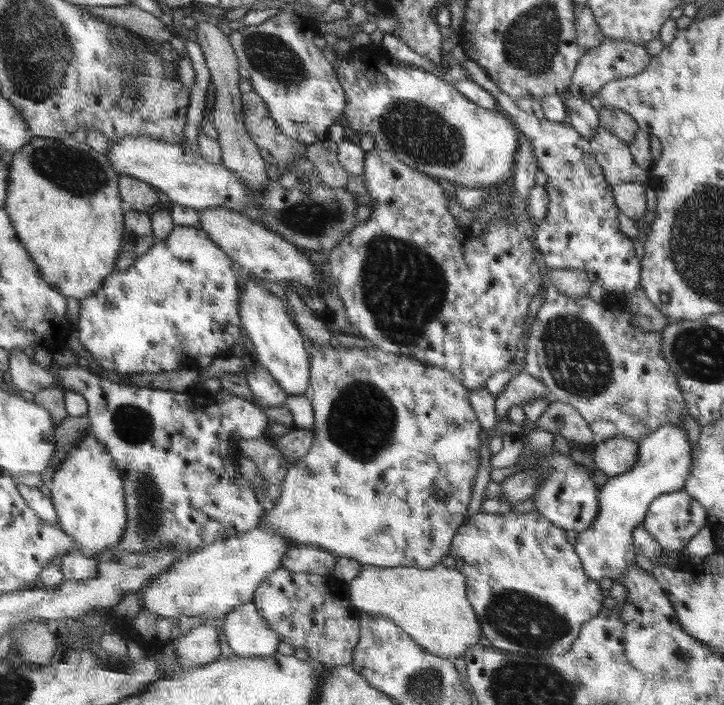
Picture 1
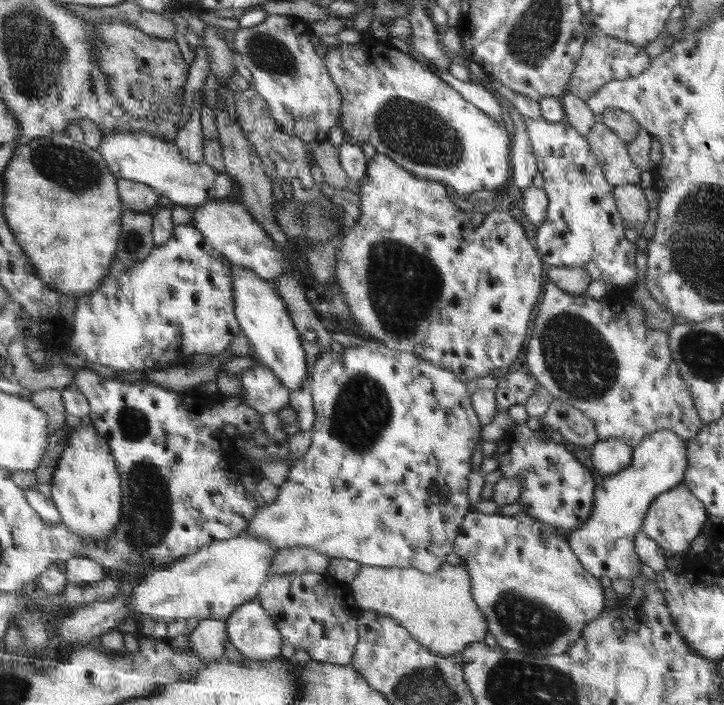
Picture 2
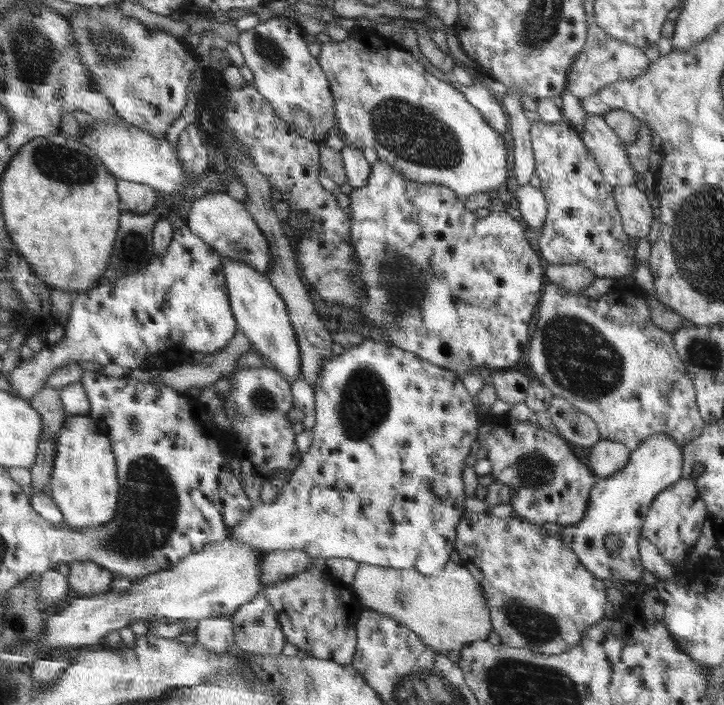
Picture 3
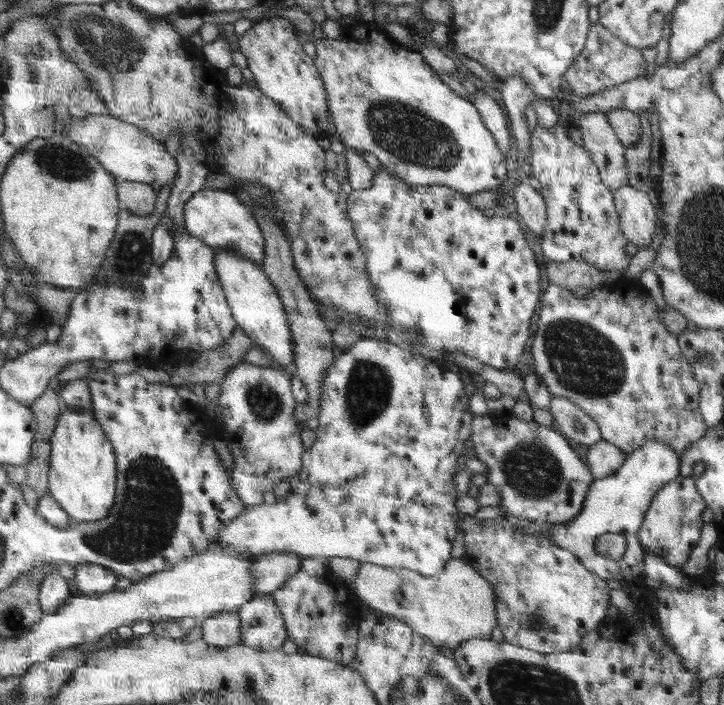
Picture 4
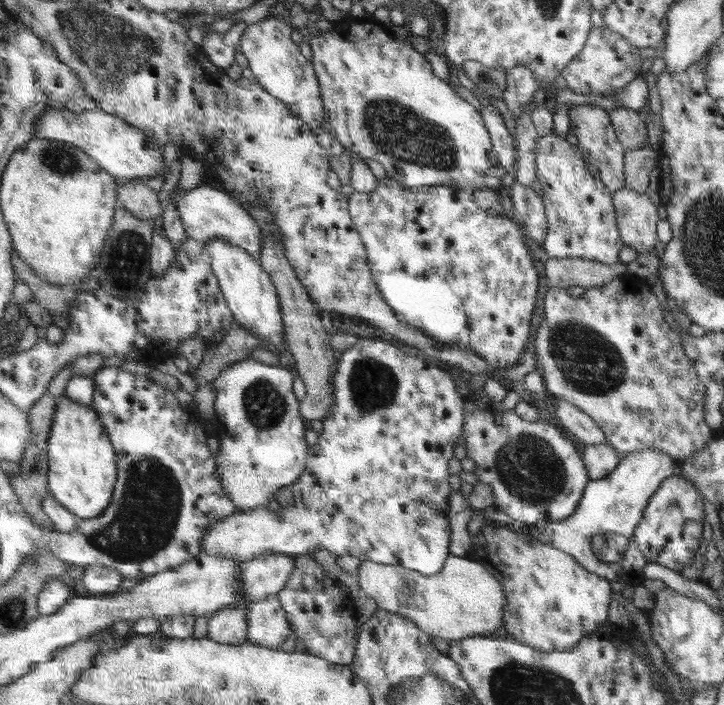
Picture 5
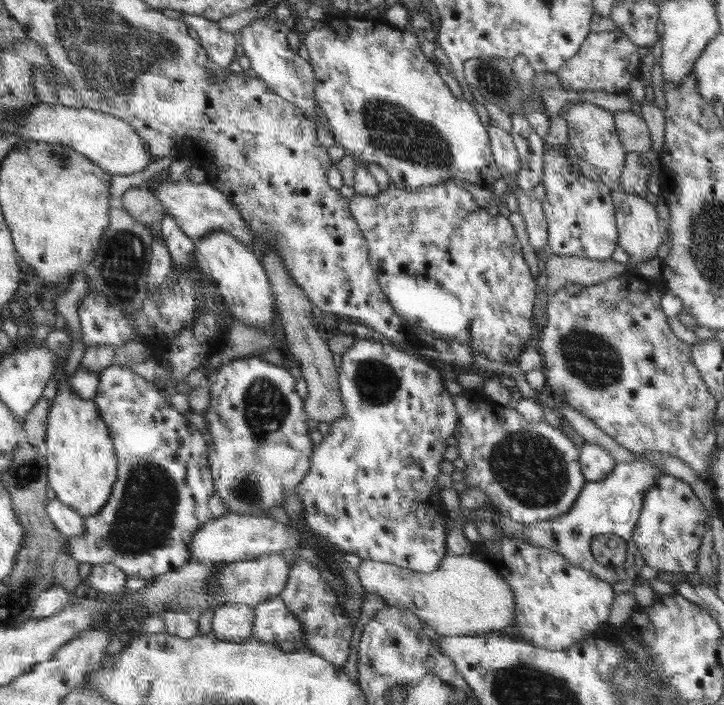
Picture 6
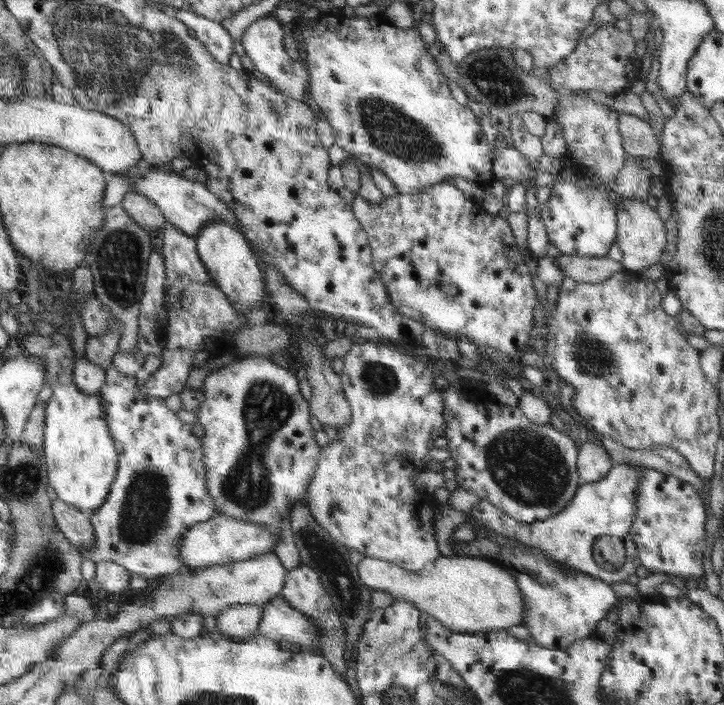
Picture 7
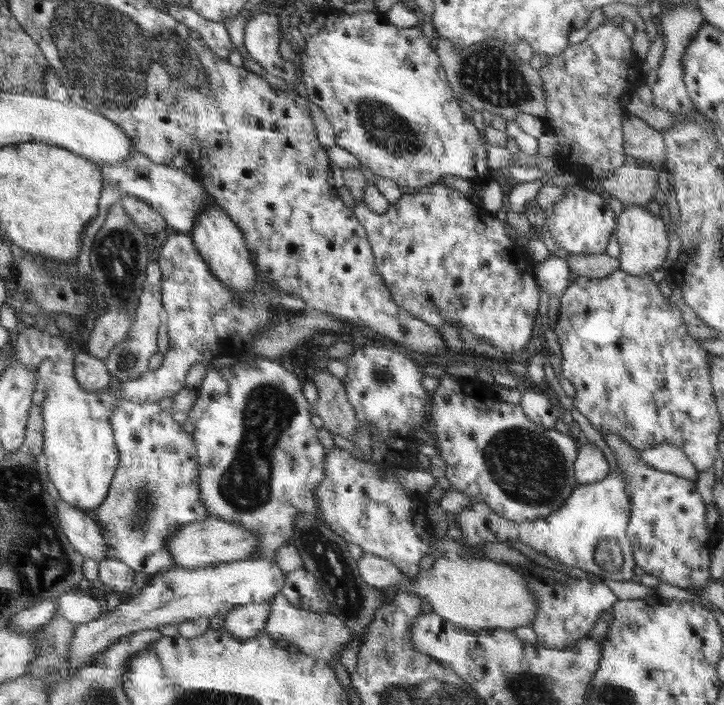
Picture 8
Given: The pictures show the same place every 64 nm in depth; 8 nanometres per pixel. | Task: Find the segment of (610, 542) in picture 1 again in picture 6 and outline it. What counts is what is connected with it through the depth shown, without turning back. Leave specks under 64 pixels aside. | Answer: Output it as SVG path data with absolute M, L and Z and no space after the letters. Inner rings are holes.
M639 453L632 461L620 461L620 464L616 464L615 468L602 480L587 482L583 487L583 492L579 494L575 506L563 516L528 525L511 522L506 515L496 510L494 525L504 534L512 531L514 535L518 534L521 539L524 538L524 541L558 551L568 558L572 565L582 567L584 571L588 571L606 582L612 582L612 585L628 579L638 580L640 570L643 570L646 562L644 562L638 547L630 540L636 522L639 520L640 510L643 508L644 496L656 484L658 476L662 476L662 474L664 474L664 467L660 467L656 461L644 457L644 453ZM606 533L614 533L628 541L626 544L628 556L622 566L601 566L592 552L594 538Z

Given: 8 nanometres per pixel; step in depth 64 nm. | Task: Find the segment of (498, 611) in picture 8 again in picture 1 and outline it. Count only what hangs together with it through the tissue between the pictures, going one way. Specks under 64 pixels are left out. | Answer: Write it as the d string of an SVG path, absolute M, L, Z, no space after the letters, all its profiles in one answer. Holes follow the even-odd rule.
M441 562L429 570L366 565L348 588L355 609L366 615L392 619L419 646L442 658L460 657L480 640L482 630L467 598L466 579L454 567Z

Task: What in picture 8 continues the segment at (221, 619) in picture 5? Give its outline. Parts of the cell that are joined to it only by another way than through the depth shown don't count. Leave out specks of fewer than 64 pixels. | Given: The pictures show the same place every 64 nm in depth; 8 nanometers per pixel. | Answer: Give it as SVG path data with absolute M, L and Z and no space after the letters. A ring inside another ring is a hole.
M270 601L261 604L239 605L224 616L223 628L234 638L258 637L263 633L270 611Z

